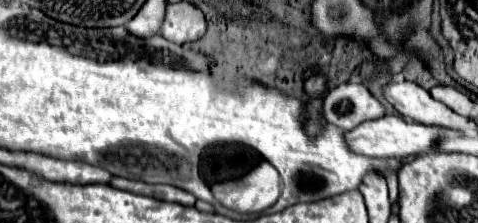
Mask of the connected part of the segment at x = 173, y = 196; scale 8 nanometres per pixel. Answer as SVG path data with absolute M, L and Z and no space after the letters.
M113 177L111 179L113 187L125 189L125 191L133 191L137 195L147 195L147 197L155 197L161 201L169 201L169 203L179 203L185 207L195 205L195 197L179 187L171 187L171 185L149 185L149 183L139 183L139 181L131 181L131 179L119 179Z

